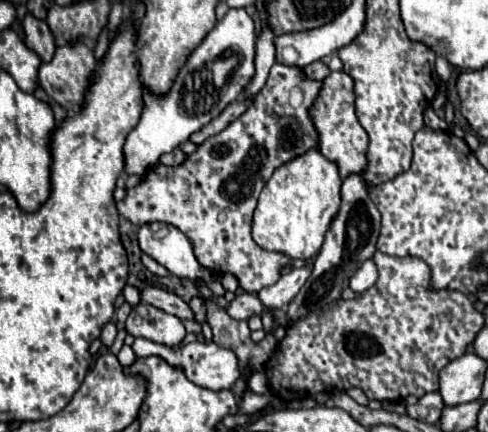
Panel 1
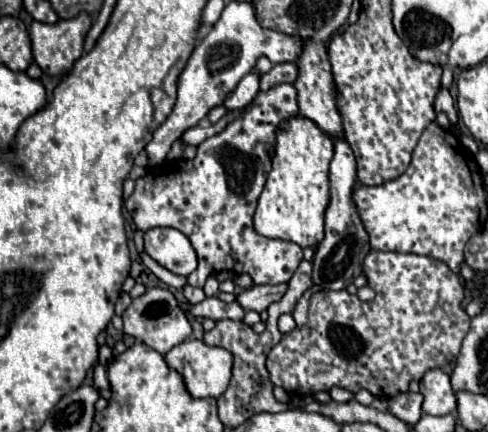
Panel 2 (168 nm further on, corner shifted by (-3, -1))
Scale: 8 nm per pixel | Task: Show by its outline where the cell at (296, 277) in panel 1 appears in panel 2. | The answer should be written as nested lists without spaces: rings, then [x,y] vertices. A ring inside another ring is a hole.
[[[276,284],[276,286],[252,286],[248,290],[242,290],[236,296],[236,302],[248,312],[248,310],[256,310],[262,312],[266,310],[272,302],[280,300],[280,296],[286,292],[286,284]]]

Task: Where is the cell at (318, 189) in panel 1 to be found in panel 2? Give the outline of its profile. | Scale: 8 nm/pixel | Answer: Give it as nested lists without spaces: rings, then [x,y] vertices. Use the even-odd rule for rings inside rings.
[[[292,116],[276,130],[276,150],[272,170],[258,200],[254,228],[266,238],[296,242],[298,246],[316,246],[324,238],[324,212],[328,206],[328,164],[332,160],[332,138],[324,136],[312,120]]]

